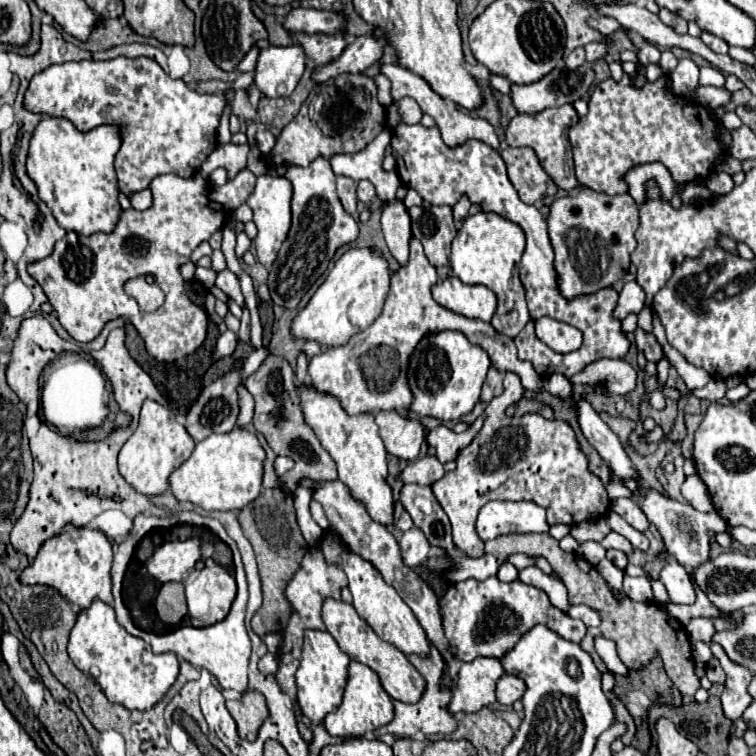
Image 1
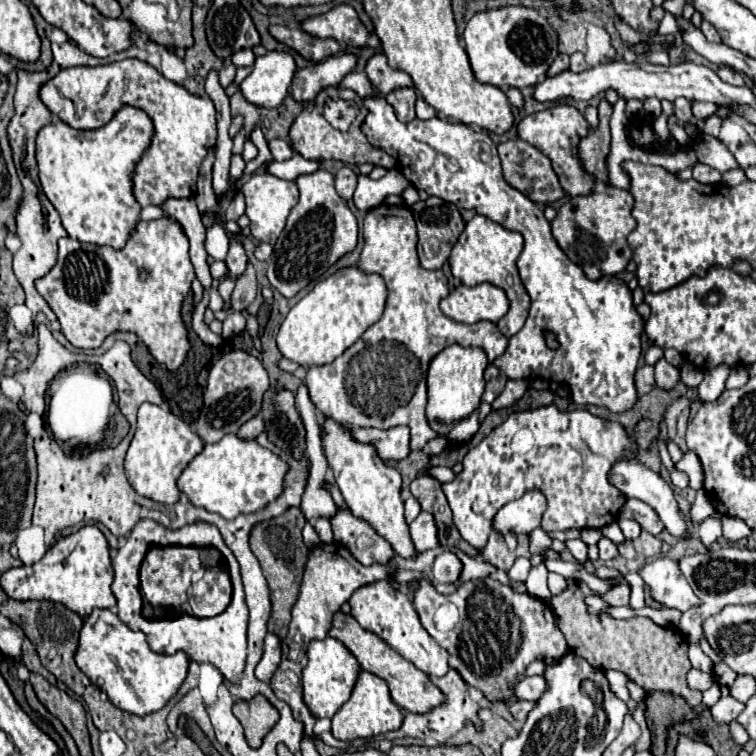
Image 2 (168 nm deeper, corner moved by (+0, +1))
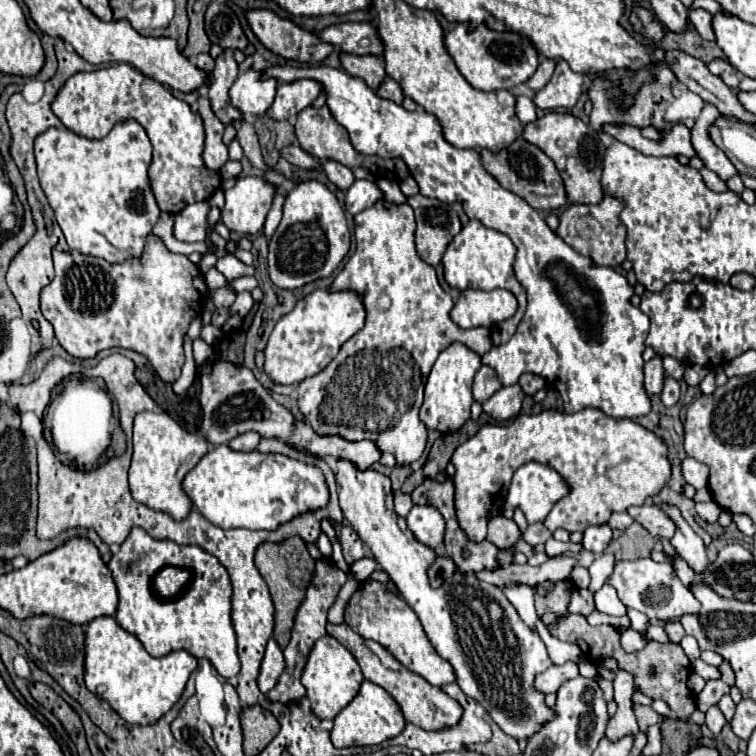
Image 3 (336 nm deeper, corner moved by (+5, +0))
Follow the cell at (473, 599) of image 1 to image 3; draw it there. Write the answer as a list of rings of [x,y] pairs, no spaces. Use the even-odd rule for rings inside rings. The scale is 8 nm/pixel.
[[[337,459],[335,481],[339,485],[343,517],[371,549],[377,563],[389,573],[407,605],[417,613],[435,651],[451,663],[463,693],[483,705],[507,735],[515,739],[531,737],[543,721],[553,717],[553,711],[543,703],[543,693],[531,689],[535,673],[551,665],[539,633],[533,633],[519,617],[499,587],[483,583],[473,575],[455,573],[453,585],[441,585],[439,589],[429,585],[427,567],[435,561],[437,553],[419,545],[407,529],[405,519],[395,513],[391,479],[387,475],[373,469],[359,469],[351,461]]]

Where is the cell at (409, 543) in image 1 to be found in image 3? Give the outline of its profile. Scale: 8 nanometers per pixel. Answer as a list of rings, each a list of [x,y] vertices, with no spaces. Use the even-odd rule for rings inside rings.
[[[415,505],[407,515],[407,525],[417,537],[417,541],[427,545],[429,549],[437,549],[443,543],[445,521],[441,513],[437,509],[431,509],[429,505]]]

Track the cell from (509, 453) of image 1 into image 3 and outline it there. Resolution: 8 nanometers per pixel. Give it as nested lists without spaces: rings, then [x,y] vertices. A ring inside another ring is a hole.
[[[545,409],[539,415],[517,415],[515,421],[501,423],[501,425],[485,425],[479,429],[475,437],[459,445],[451,457],[455,465],[453,485],[455,485],[455,511],[459,527],[465,531],[469,541],[481,543],[487,537],[487,523],[489,517],[501,513],[501,507],[507,499],[513,473],[529,463],[543,463],[555,469],[569,489],[569,493],[555,503],[555,507],[545,517],[545,527],[555,531],[559,527],[573,531],[585,531],[591,525],[605,525],[615,511],[627,511],[631,505],[643,505],[645,499],[653,497],[661,491],[671,475],[671,465],[667,461],[667,447],[663,439],[655,433],[647,431],[639,423],[631,419],[613,419],[603,415],[599,409],[583,409],[579,413],[565,413],[555,409]]]

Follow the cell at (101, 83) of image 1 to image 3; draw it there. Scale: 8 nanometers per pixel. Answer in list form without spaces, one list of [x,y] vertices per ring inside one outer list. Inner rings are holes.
[[[115,63],[91,73],[71,75],[57,91],[51,109],[67,129],[89,139],[105,137],[119,121],[139,121],[153,145],[149,181],[161,211],[175,215],[195,201],[209,199],[213,191],[221,187],[221,175],[207,169],[201,159],[205,141],[201,115],[195,113],[185,101],[173,97],[165,85],[143,75],[127,63]]]

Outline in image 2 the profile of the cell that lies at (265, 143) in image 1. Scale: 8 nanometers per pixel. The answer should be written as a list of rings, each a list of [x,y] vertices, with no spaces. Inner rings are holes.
[[[272,140],[268,146],[270,146],[270,150],[272,150],[274,160],[278,160],[278,162],[280,162],[280,160],[288,160],[288,158],[292,158],[292,154],[294,154],[290,142],[286,142],[286,140]]]

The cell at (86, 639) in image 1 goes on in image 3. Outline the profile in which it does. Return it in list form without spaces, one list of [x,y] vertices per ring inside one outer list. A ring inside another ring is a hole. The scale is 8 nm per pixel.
[[[97,617],[85,633],[85,683],[91,693],[105,699],[127,723],[151,725],[167,713],[181,697],[197,659],[187,651],[173,651],[165,657],[151,657],[141,641],[117,625],[113,617]]]

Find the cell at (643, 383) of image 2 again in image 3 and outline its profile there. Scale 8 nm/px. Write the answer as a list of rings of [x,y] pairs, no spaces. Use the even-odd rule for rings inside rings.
[[[655,357],[655,359],[647,361],[643,371],[645,371],[643,385],[645,385],[645,391],[647,391],[647,395],[661,393],[663,379],[665,379],[665,371],[663,371],[663,365],[661,365],[661,357]]]

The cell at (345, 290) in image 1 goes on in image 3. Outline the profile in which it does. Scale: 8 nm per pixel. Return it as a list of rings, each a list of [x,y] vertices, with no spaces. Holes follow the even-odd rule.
[[[315,289],[307,297],[299,299],[297,305],[293,307],[293,311],[283,315],[277,321],[275,329],[271,331],[267,347],[265,347],[265,373],[271,375],[271,379],[275,383],[281,383],[281,385],[299,383],[305,377],[311,377],[311,375],[319,373],[321,369],[325,369],[333,361],[333,357],[339,353],[341,345],[347,343],[357,331],[361,331],[363,325],[365,325],[365,305],[363,305],[363,297],[359,291],[353,291],[353,289],[343,289],[343,291]]]

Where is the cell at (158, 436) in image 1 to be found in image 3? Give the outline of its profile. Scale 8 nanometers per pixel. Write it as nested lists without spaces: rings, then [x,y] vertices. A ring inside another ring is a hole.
[[[141,411],[133,423],[133,457],[129,467],[129,487],[135,501],[169,513],[173,519],[183,519],[191,511],[191,499],[185,495],[181,481],[199,459],[209,451],[209,443],[193,433],[187,433],[164,411]]]

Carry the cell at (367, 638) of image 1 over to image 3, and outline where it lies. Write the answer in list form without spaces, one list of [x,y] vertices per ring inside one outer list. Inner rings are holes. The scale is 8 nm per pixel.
[[[329,623],[327,625],[327,633],[331,637],[335,637],[341,645],[345,645],[351,655],[357,659],[361,671],[363,671],[363,677],[379,687],[383,687],[395,701],[397,705],[401,707],[405,719],[413,725],[419,725],[423,729],[441,729],[441,727],[447,727],[447,725],[455,725],[463,713],[461,705],[451,699],[447,693],[443,693],[439,687],[433,687],[431,683],[427,683],[421,675],[409,671],[405,665],[401,665],[385,647],[381,647],[379,643],[375,641],[367,641],[363,637],[359,637],[347,623],[341,623],[341,625],[333,625]]]

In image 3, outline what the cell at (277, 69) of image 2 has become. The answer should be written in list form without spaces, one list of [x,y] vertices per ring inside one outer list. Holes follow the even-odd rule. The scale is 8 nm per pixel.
[[[251,67],[241,73],[229,89],[231,103],[245,115],[263,115],[275,99],[277,79],[263,77],[263,69]]]

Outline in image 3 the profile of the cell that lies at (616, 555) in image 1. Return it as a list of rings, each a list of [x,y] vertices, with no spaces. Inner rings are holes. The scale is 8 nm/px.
[[[595,525],[583,531],[583,547],[595,555],[603,553],[611,543],[611,527],[609,525]]]

